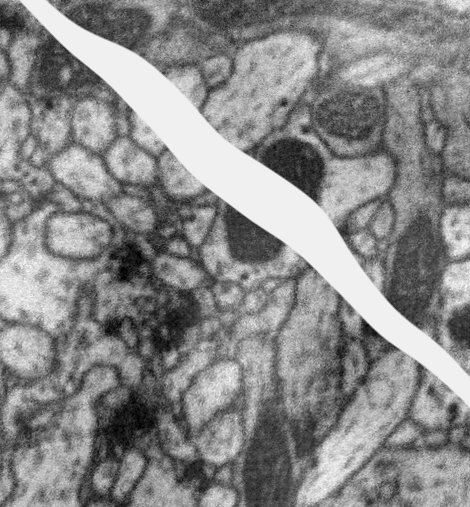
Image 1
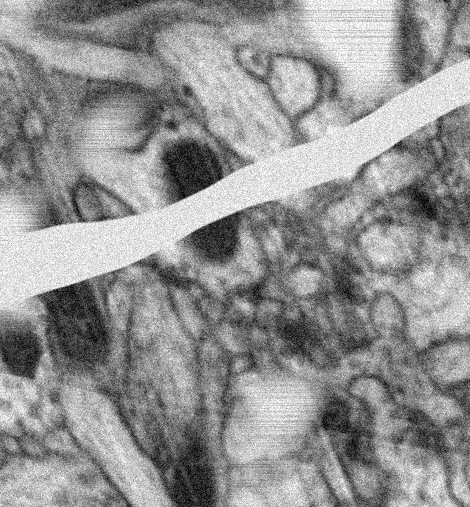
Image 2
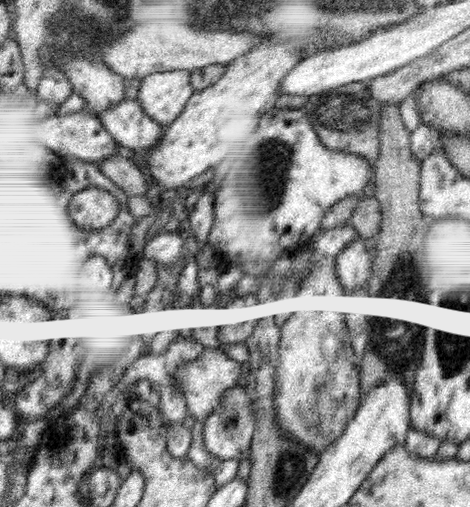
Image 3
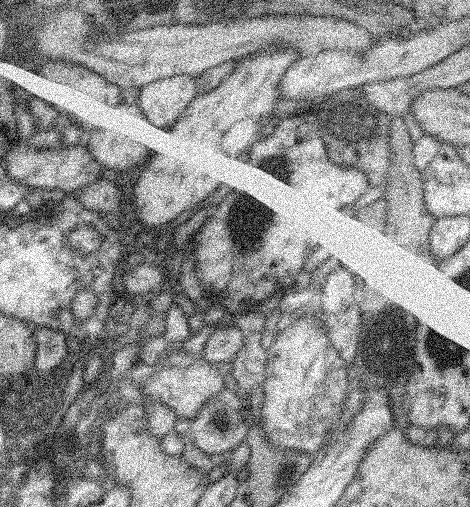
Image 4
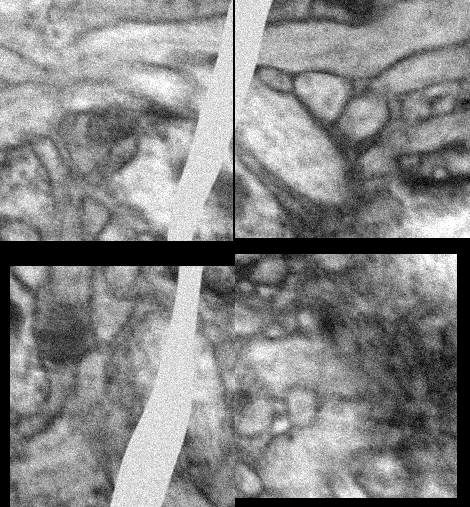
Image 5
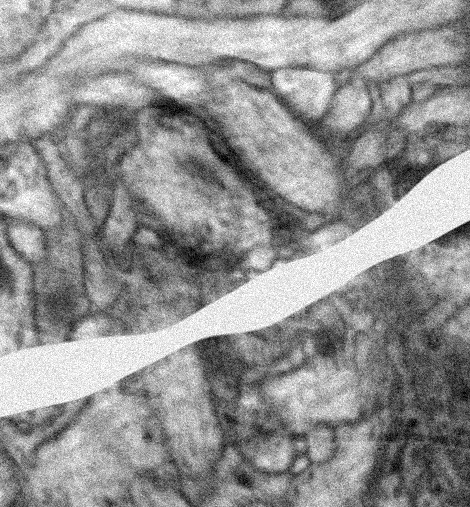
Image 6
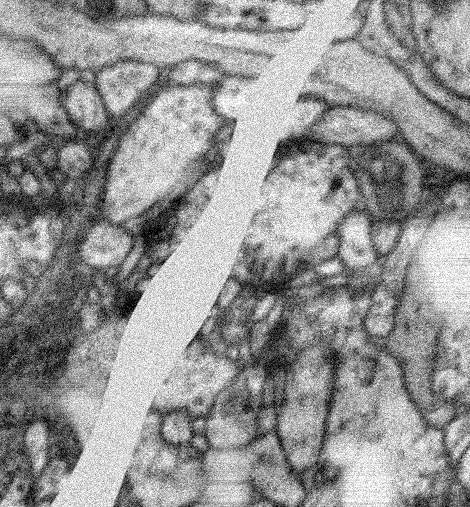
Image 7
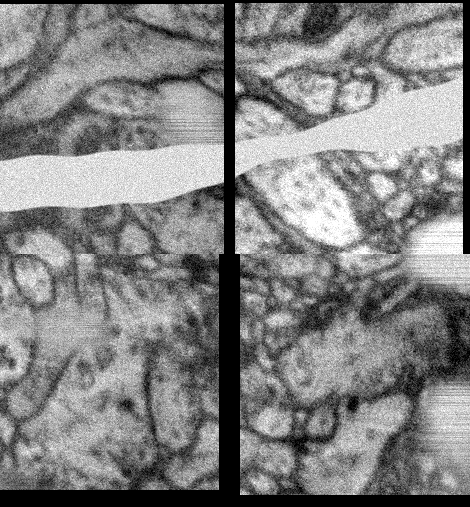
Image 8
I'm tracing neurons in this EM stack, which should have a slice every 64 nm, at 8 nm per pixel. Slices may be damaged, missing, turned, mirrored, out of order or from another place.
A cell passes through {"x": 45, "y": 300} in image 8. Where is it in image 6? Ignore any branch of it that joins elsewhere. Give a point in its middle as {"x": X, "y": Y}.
{"x": 28, "y": 240}

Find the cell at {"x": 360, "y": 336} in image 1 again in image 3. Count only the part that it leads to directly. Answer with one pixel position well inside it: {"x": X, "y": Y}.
{"x": 353, "y": 268}

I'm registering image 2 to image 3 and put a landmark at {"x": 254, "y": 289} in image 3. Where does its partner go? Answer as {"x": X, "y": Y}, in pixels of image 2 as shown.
{"x": 223, "y": 316}

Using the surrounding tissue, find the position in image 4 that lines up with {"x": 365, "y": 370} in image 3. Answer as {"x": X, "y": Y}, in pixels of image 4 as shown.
{"x": 356, "y": 379}

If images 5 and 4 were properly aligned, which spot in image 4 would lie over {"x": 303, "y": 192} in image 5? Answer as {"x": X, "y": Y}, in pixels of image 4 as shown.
{"x": 175, "y": 217}

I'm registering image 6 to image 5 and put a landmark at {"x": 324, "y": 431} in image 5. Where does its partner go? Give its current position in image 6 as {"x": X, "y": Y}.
{"x": 339, "y": 461}

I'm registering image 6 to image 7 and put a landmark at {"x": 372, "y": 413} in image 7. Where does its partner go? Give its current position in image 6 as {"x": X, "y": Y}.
{"x": 116, "y": 423}

